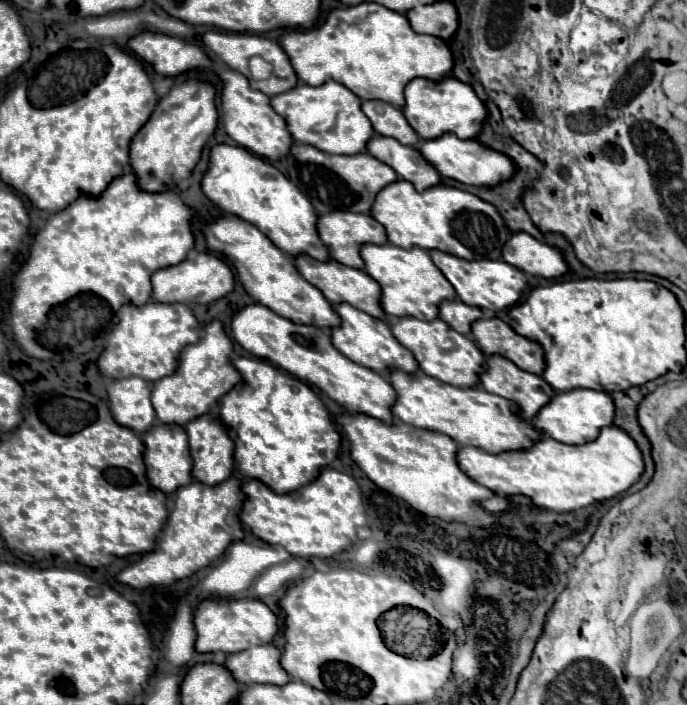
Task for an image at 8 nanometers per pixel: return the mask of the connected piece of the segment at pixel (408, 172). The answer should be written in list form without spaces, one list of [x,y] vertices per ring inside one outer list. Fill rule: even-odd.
[[[373,134],[365,150],[373,158],[391,166],[397,172],[397,176],[409,180],[419,192],[437,186],[441,182],[441,174],[427,160],[423,160],[417,148],[403,146],[395,138]]]

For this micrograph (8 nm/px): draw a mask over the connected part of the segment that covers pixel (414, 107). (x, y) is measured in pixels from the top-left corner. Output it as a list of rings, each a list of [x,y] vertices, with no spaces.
[[[445,76],[443,80],[427,80],[427,78],[415,78],[405,88],[405,106],[403,114],[411,128],[423,138],[437,138],[443,132],[453,132],[463,140],[477,138],[481,130],[481,122],[487,116],[485,104],[477,98],[473,88],[453,76]]]

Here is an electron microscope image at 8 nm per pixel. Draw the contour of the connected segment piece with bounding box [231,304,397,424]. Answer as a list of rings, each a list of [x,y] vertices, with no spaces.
[[[247,304],[233,314],[231,334],[247,352],[257,358],[271,360],[299,380],[307,380],[309,384],[323,390],[331,400],[341,404],[345,410],[353,414],[363,412],[387,424],[393,422],[391,406],[397,396],[393,386],[379,372],[355,364],[353,360],[343,356],[337,348],[333,348],[329,334],[319,330],[317,326],[291,322],[261,304]]]

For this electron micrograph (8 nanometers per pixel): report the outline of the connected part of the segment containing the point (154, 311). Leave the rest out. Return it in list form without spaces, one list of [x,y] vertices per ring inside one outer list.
[[[147,302],[145,306],[125,304],[117,312],[119,324],[111,330],[105,350],[97,360],[103,378],[139,376],[147,382],[157,382],[177,370],[175,354],[187,344],[199,342],[199,324],[185,304],[159,304]]]

